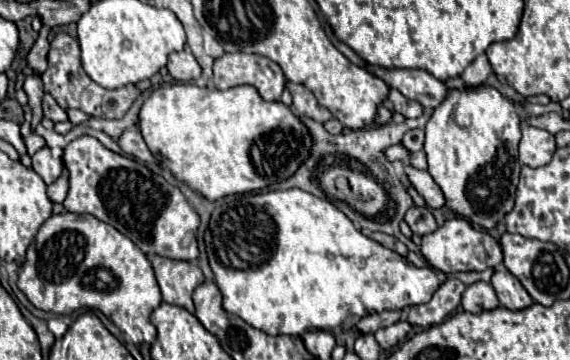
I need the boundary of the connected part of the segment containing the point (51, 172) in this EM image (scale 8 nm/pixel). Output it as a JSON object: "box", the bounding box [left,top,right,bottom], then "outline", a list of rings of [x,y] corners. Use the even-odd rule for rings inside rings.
{"box":[32,147,64,185],"outline":[[[42,147],[40,151],[36,151],[32,155],[32,167],[44,179],[44,183],[50,185],[50,183],[54,183],[62,175],[64,163],[62,163],[62,159],[52,157],[52,153],[50,153],[48,147]]]}

